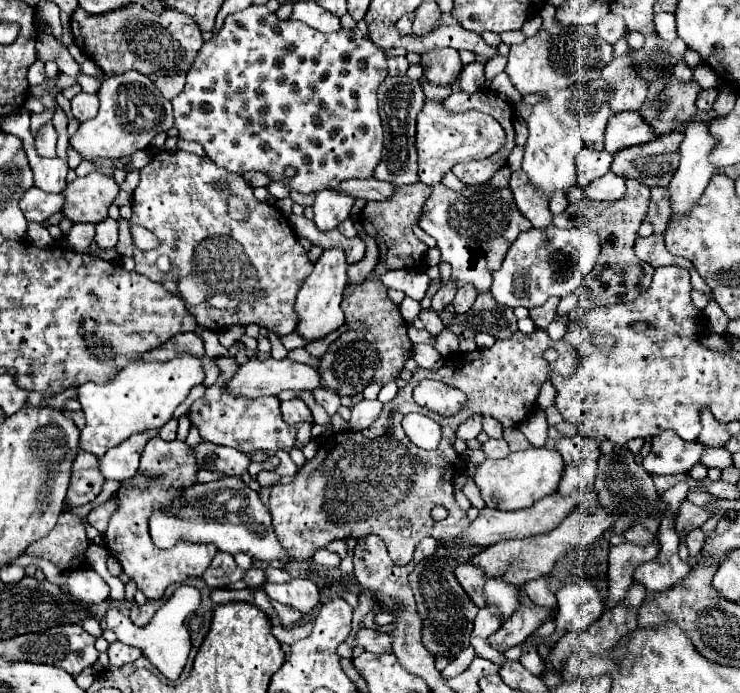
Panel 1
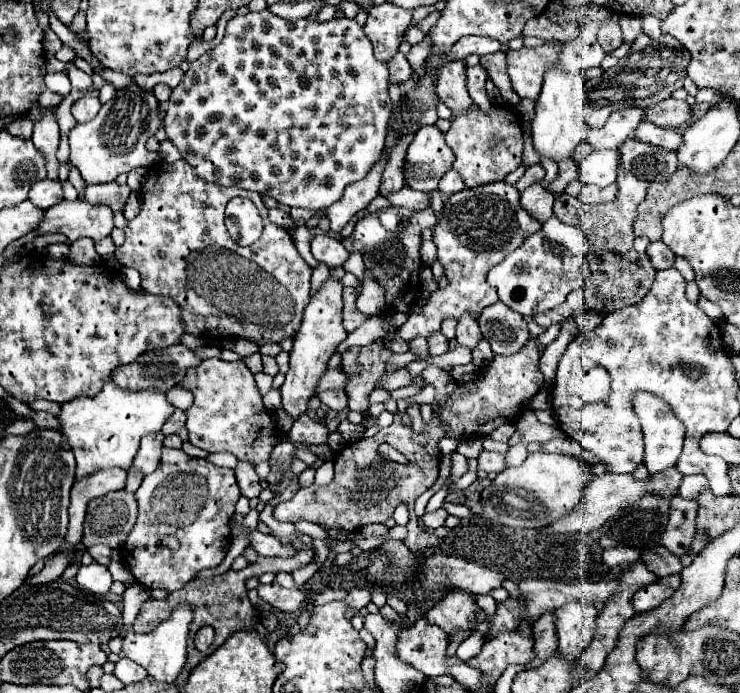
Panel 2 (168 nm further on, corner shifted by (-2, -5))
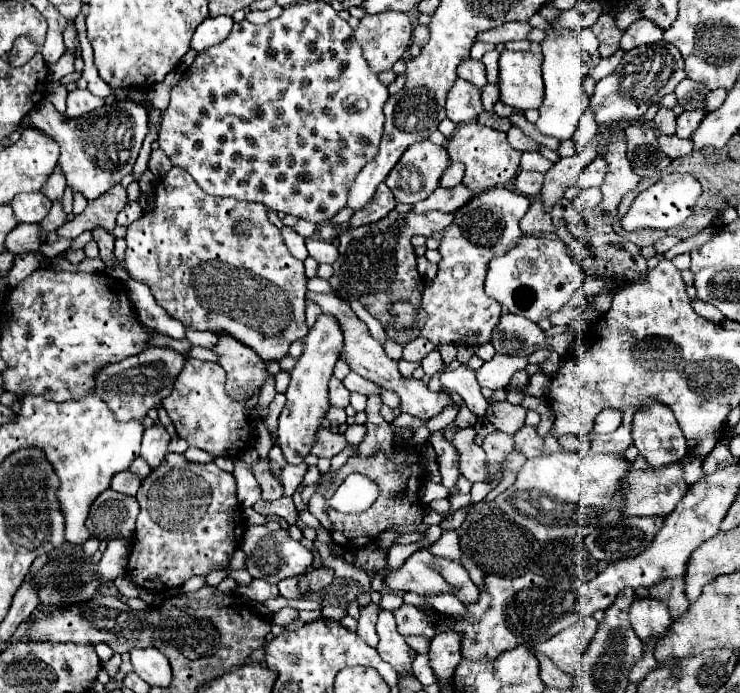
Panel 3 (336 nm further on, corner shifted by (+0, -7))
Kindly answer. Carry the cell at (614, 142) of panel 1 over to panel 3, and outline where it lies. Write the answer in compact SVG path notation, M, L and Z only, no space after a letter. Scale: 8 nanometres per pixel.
M673 134L673 136L659 136L657 142L659 142L661 150L663 150L671 160L681 158L681 156L687 156L687 154L693 152L693 142L691 142L691 140L683 140L683 138L675 136L675 134Z

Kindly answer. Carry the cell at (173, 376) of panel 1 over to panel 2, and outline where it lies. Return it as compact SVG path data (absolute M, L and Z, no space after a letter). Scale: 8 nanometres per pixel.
M107 382L103 384L103 390L93 396L93 398L75 398L67 404L61 404L61 412L57 414L59 420L59 432L67 438L69 448L75 454L77 470L75 470L75 480L81 480L85 476L95 474L97 470L105 468L123 468L127 470L133 464L133 458L139 450L139 440L145 434L151 432L161 432L165 420L175 412L175 408L167 402L165 394L155 392L155 390L141 390L141 392L127 392L121 388L115 388L115 384Z

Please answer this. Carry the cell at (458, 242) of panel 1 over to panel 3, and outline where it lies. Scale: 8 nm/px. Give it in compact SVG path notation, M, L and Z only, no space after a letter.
M495 186L475 194L455 212L455 220L443 230L439 244L439 272L423 290L421 308L427 312L425 326L421 328L423 338L435 346L449 342L477 346L489 342L491 332L499 322L501 304L483 292L485 270L491 258L503 256L517 246L523 234L519 230L519 220L525 216L529 206L531 202L527 196L511 192L503 186Z

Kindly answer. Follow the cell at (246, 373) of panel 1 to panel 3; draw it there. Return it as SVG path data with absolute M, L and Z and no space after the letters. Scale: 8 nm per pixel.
M349 372L345 378L343 378L343 384L349 392L359 392L359 394L379 394L379 386L375 386L373 382L367 382L365 378L361 378L359 374L355 372Z

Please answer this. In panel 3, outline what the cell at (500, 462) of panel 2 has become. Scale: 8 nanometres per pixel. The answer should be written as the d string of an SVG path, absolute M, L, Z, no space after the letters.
M469 426L469 428L463 428L455 434L455 448L457 452L461 454L461 466L459 466L459 472L469 478L471 482L479 482L479 480L485 480L489 476L489 464L487 464L487 458L485 458L485 452L483 448L479 448L475 442L475 430Z

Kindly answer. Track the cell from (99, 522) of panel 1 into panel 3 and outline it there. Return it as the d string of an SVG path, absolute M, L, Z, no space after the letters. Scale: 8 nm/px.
M105 490L93 502L85 528L97 540L109 542L113 538L125 538L125 542L131 542L137 514L139 504L135 496Z

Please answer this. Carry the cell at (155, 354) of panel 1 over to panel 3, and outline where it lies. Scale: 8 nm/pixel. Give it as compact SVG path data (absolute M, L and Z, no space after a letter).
M149 346L137 356L129 356L117 364L109 364L101 368L95 376L97 380L95 392L115 412L117 420L127 422L131 418L143 418L151 408L161 404L165 396L171 394L173 384L179 372L183 370L183 366L185 366L183 354L171 348L163 348L163 346Z

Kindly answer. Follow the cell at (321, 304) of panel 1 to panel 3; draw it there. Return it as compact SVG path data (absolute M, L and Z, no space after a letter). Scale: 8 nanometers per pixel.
M319 314L309 334L303 338L303 354L297 358L297 364L291 374L291 384L285 392L287 402L279 416L279 430L277 430L277 444L283 448L283 454L289 464L301 464L303 458L309 454L311 444L315 440L315 432L319 428L319 420L329 410L327 398L327 384L333 376L333 366L339 360L339 352L343 346L343 334L337 318L331 314Z

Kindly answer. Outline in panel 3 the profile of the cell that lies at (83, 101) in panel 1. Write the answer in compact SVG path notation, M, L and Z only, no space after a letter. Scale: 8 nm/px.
M73 90L67 96L67 112L65 114L69 118L77 118L81 114L87 114L87 112L101 108L103 104L105 104L103 98L93 96L89 90Z

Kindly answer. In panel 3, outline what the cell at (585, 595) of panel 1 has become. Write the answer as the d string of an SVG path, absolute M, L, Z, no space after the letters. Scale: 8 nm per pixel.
M581 618L581 622L561 630L553 638L545 640L543 644L537 644L535 650L547 654L559 670L573 674L575 664L581 660L581 656L583 656L585 648L589 646L595 632L597 632L597 620Z

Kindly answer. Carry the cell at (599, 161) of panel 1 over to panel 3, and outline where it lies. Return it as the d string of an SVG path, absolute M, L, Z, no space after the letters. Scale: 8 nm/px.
M595 158L589 166L585 166L585 170L581 170L581 174L579 174L579 178L577 178L577 188L599 188L601 186L601 182L603 182L603 178L605 178L605 174L607 174L607 162L605 162L605 158Z

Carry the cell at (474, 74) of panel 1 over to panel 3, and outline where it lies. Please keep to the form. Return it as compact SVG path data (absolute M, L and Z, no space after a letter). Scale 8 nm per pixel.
M467 58L465 62L459 64L457 76L463 78L463 80L467 80L467 82L471 82L477 88L483 88L487 84L483 62L477 62L477 60L471 60L471 58Z

